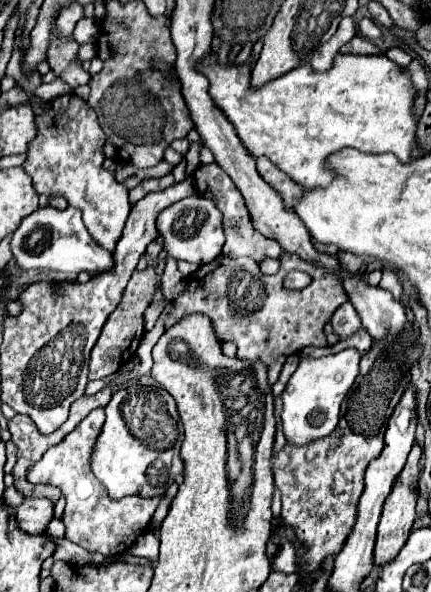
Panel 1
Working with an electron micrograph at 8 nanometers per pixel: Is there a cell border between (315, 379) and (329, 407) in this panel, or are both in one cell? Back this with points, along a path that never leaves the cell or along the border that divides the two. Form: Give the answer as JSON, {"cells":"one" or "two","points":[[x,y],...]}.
{"cells":"one","points":[[323,390]]}

